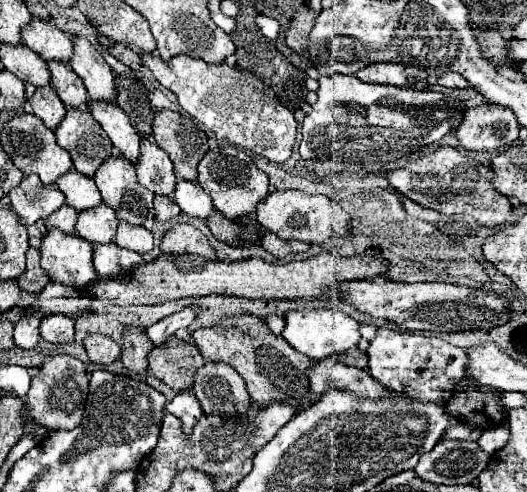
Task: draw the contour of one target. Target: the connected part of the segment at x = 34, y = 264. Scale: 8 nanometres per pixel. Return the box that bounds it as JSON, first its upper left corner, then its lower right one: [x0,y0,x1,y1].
[16,247,50,293]

